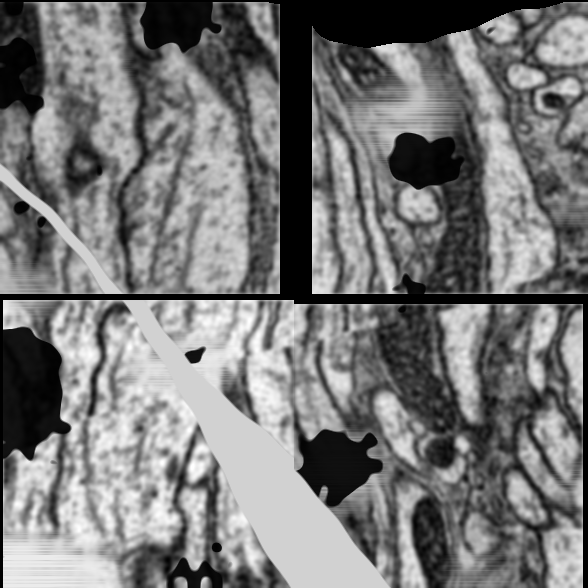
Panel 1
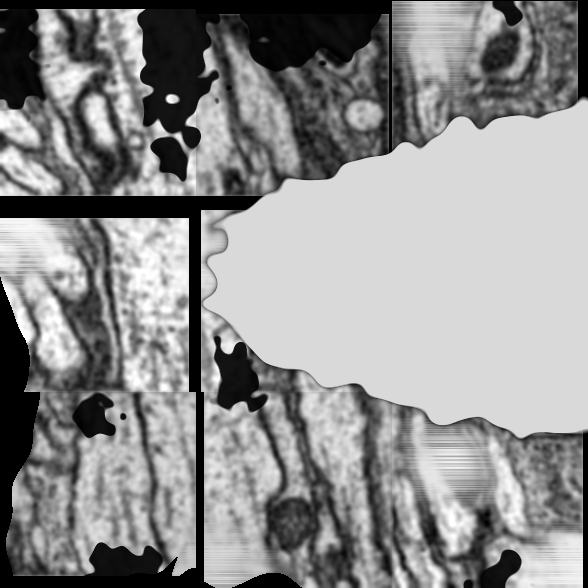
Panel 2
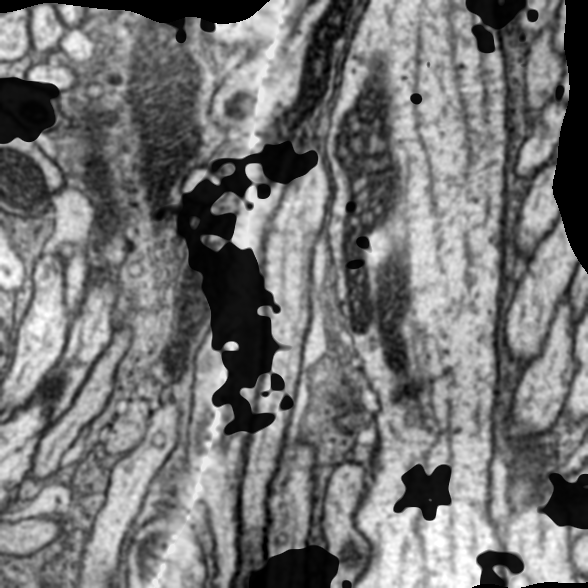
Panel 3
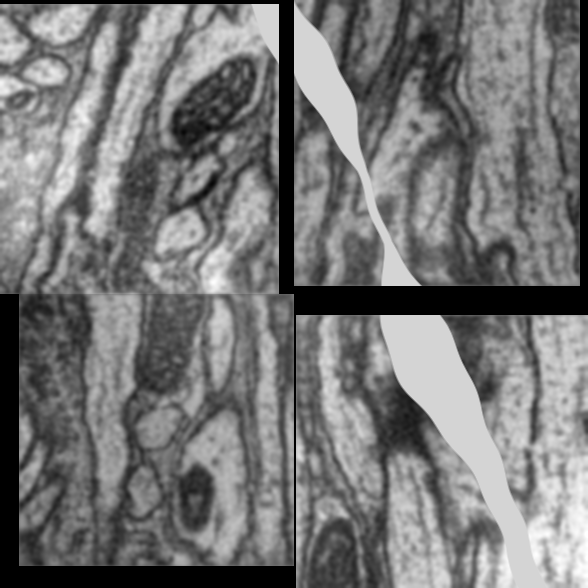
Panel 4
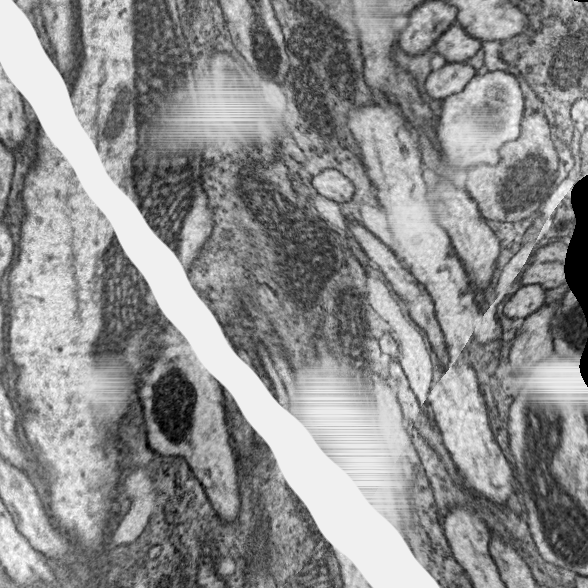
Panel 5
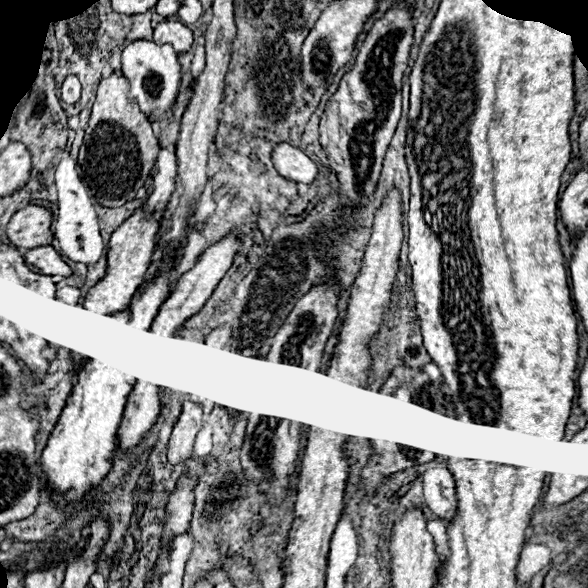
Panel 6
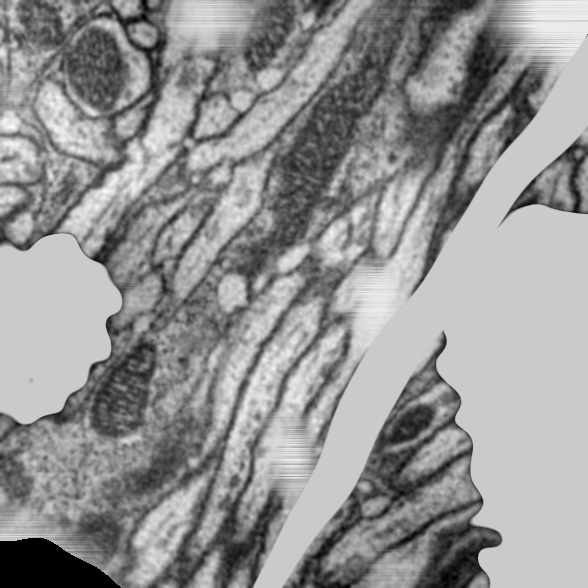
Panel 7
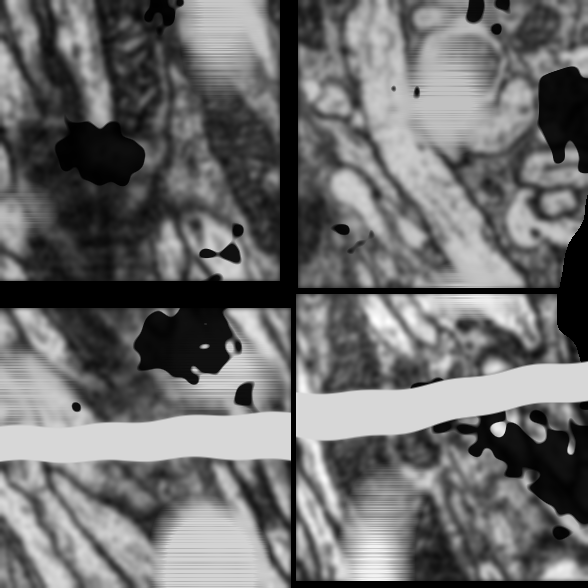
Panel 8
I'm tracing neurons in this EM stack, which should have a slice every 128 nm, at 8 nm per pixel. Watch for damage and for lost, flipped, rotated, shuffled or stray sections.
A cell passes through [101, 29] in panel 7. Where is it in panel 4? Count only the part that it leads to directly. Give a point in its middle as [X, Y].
[15, 96]

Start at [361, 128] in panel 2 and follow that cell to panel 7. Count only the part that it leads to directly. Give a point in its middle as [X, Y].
[215, 117]

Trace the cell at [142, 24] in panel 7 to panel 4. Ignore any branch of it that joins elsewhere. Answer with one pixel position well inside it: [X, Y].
[47, 71]

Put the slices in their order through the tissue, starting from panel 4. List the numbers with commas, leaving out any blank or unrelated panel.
4, 1, 2, 3, 6, 5, 8, 7

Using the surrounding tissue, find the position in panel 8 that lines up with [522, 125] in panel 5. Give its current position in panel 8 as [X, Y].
[508, 71]

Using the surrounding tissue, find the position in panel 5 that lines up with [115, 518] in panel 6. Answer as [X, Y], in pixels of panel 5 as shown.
[457, 545]

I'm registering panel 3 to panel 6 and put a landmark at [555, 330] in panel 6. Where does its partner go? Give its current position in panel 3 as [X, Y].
[483, 297]

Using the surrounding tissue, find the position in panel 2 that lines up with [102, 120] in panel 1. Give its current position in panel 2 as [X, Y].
[74, 39]

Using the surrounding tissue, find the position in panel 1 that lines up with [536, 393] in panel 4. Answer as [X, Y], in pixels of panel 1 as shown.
[47, 469]

